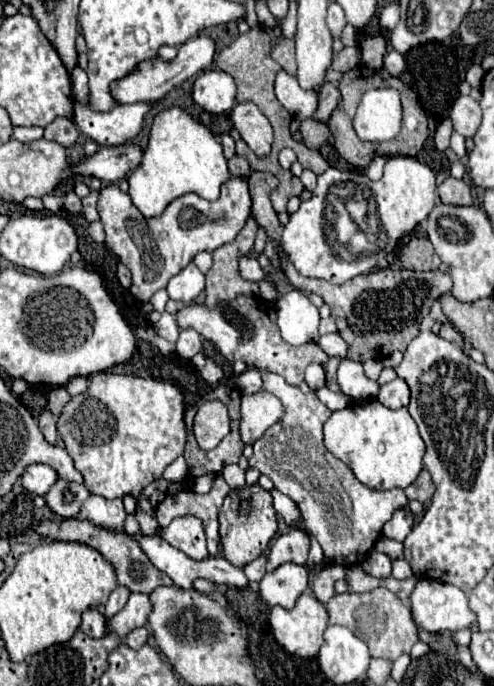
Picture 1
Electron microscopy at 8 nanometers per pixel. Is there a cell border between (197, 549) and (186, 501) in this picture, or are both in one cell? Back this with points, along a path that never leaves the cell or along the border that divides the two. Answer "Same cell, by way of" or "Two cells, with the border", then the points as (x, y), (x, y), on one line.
Two cells, with the border (161, 528), (170, 524), (175, 518), (188, 515), (198, 516), (203, 521), (207, 548), (210, 555)

